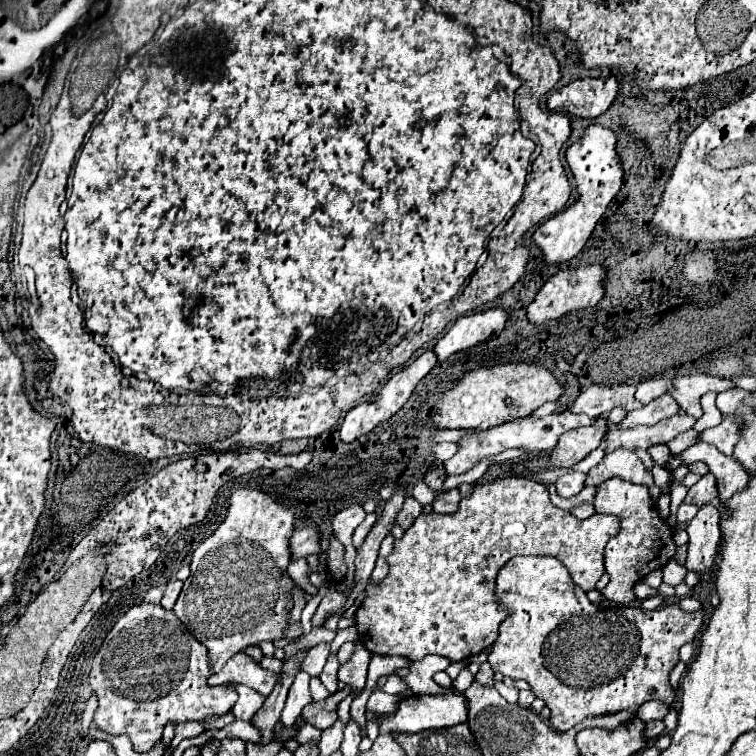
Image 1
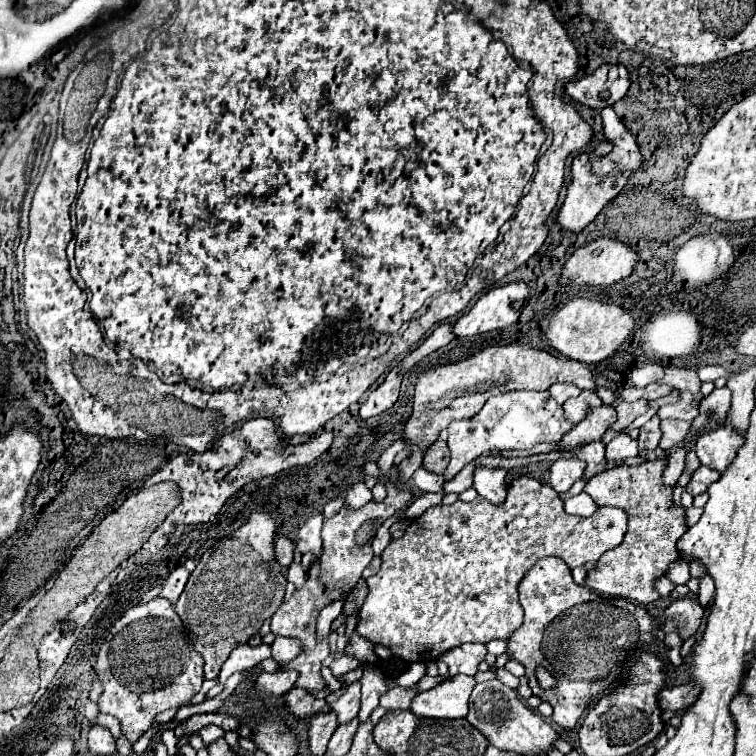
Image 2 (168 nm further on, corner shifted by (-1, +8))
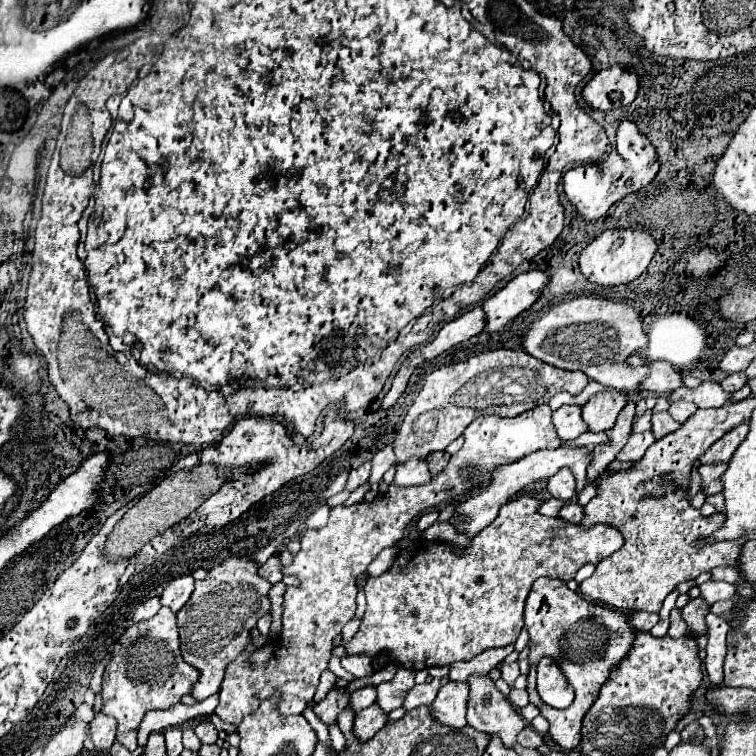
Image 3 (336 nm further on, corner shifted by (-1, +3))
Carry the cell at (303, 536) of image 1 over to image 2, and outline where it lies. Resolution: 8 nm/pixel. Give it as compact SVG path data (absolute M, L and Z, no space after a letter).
M284 535L276 537L276 559L280 565L288 567L292 563L292 553L296 549L296 543Z

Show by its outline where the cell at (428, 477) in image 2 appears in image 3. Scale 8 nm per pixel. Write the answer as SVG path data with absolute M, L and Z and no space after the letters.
M408 458L406 462L396 466L394 484L400 488L420 486L420 484L426 484L428 480L430 480L430 472L428 472L428 466L422 458Z

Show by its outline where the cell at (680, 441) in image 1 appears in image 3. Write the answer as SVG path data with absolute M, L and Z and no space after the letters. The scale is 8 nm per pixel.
M654 412L652 414L652 432L658 440L678 428L680 428L680 424L676 420L672 420L672 416L668 412Z

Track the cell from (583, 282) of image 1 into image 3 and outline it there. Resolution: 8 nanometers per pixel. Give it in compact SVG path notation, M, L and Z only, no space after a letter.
M636 228L604 230L580 254L580 270L590 282L600 286L628 284L648 268L656 250L658 250L658 244L646 230L636 230Z

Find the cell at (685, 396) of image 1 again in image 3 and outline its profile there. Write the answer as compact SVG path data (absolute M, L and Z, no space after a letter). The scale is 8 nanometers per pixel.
M650 362L648 368L650 368L650 374L640 384L642 390L654 392L654 394L668 394L682 386L680 374L668 362Z

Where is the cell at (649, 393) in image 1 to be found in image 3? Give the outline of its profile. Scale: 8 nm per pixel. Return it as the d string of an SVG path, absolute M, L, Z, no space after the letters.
M594 296L562 300L552 308L552 314L532 322L522 338L524 352L534 358L562 370L580 370L590 380L619 391L636 390L646 378L648 368L637 370L626 365L628 356L646 344L642 318L630 306Z

